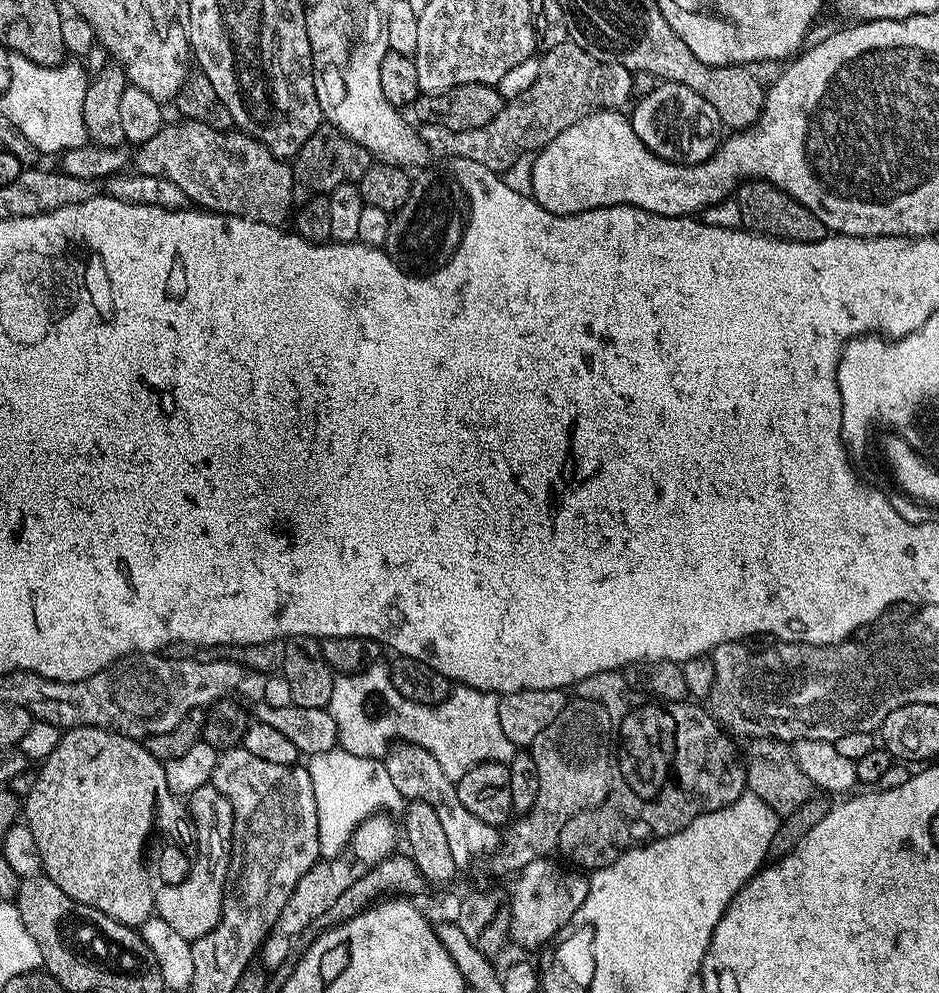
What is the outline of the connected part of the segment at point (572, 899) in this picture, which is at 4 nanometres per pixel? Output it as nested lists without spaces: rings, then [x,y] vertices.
[[[551,857],[535,859],[515,877],[512,900],[508,902],[508,935],[511,943],[536,948],[552,939],[572,921],[589,893],[589,877],[577,869],[554,862]]]

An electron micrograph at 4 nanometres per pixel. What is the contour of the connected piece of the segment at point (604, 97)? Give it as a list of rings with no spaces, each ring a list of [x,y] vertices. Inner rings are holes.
[[[571,42],[554,46],[543,53],[534,84],[524,94],[507,101],[494,122],[486,122],[486,126],[478,126],[478,130],[461,132],[425,124],[419,129],[420,137],[429,153],[436,155],[437,152],[445,158],[470,158],[503,174],[522,155],[545,148],[562,130],[574,126],[583,116],[623,109],[623,104],[633,99],[632,80],[633,73],[626,66],[594,58],[586,54],[582,46]]]

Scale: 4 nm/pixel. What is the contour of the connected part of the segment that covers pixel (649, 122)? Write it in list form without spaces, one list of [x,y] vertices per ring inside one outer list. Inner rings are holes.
[[[657,83],[653,92],[648,92],[640,101],[635,101],[636,109],[630,112],[632,129],[651,152],[675,164],[700,164],[715,154],[721,143],[722,125],[718,110],[681,84]]]

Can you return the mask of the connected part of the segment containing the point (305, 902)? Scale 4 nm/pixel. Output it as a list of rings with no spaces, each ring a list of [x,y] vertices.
[[[321,859],[310,870],[306,870],[302,878],[298,878],[298,886],[294,886],[294,894],[286,898],[286,906],[282,906],[282,914],[278,914],[278,922],[269,930],[263,942],[262,964],[265,969],[276,969],[280,963],[285,961],[296,935],[311,922],[313,916],[325,913],[354,884],[356,878],[366,871],[365,865],[352,865],[350,861],[344,859]]]

